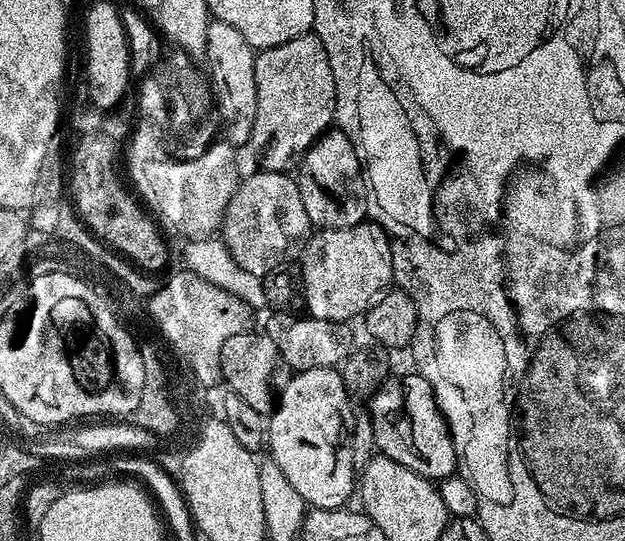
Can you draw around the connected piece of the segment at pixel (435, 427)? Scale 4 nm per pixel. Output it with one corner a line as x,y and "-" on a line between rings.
419,372
411,373
385,377
372,395
370,413
377,451
423,478
451,478
457,473
458,459
448,422
430,384

